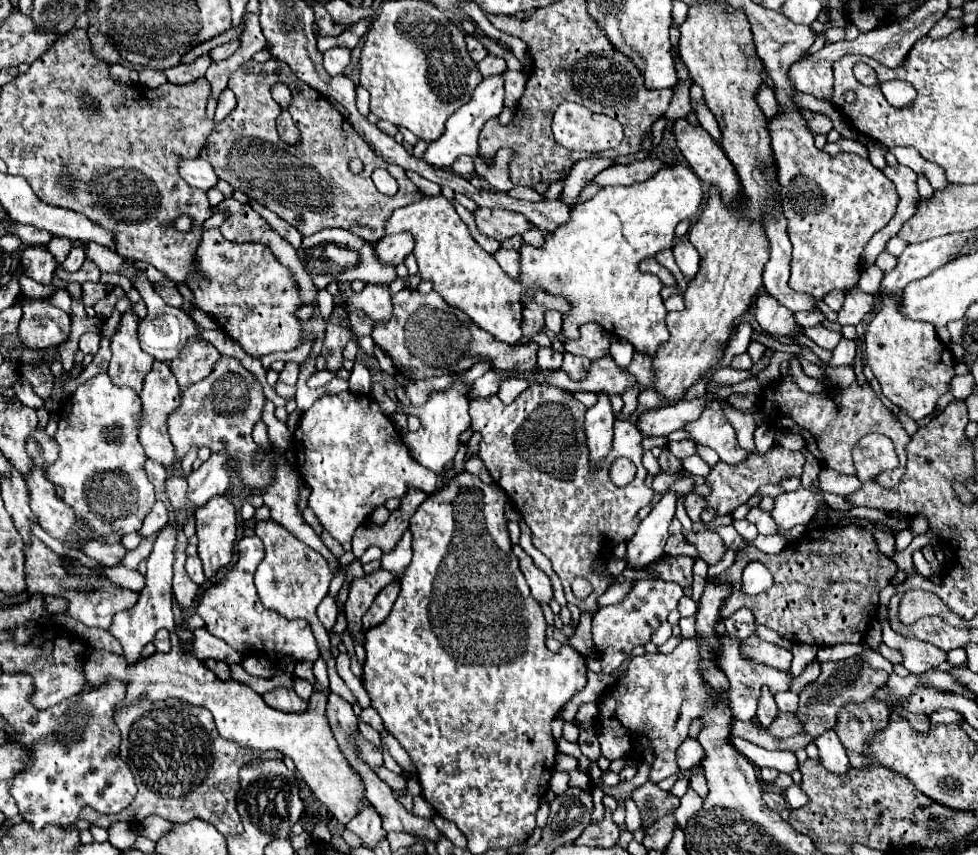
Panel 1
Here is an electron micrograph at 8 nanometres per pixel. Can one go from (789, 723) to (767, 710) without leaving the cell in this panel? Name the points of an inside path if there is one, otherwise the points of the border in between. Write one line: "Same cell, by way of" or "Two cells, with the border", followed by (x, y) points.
Two cells, with the border (758, 725), (770, 728), (773, 725), (775, 718), (777, 718), (777, 716), (779, 715), (780, 711)

